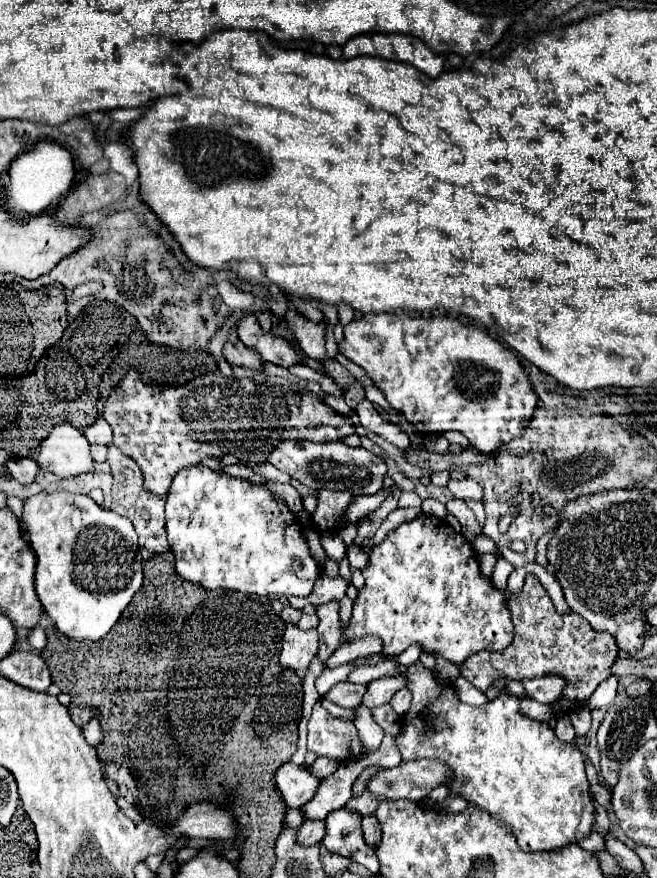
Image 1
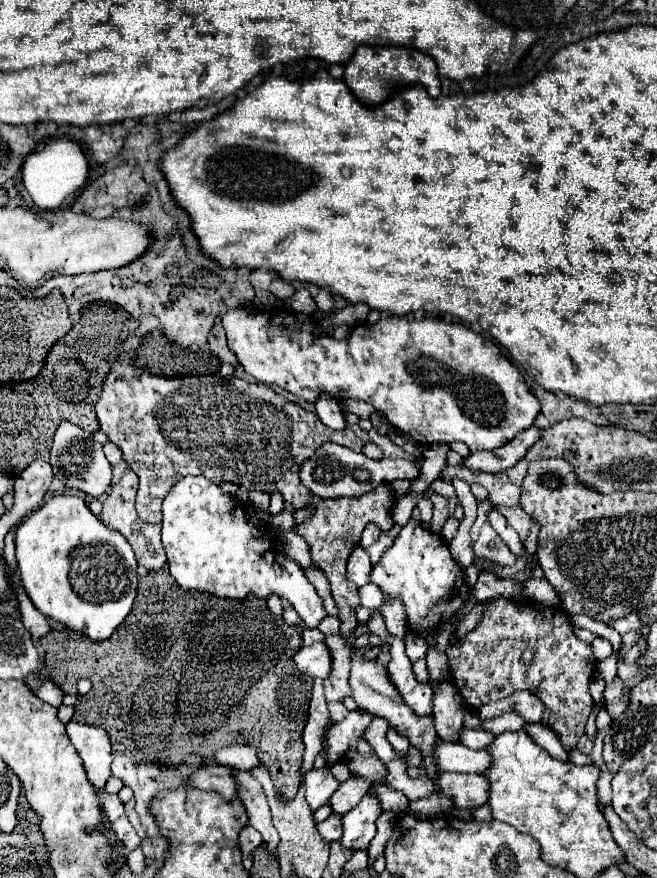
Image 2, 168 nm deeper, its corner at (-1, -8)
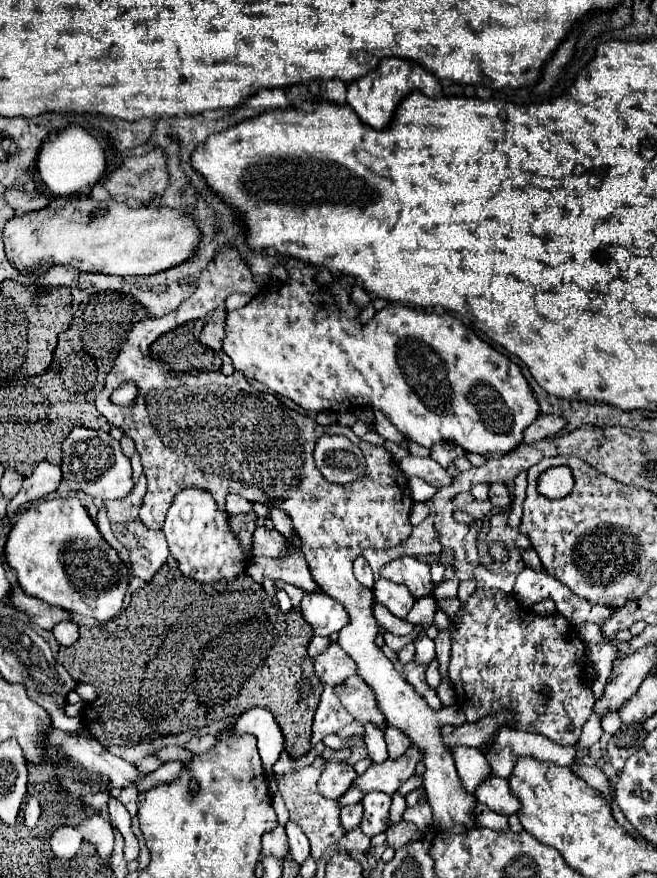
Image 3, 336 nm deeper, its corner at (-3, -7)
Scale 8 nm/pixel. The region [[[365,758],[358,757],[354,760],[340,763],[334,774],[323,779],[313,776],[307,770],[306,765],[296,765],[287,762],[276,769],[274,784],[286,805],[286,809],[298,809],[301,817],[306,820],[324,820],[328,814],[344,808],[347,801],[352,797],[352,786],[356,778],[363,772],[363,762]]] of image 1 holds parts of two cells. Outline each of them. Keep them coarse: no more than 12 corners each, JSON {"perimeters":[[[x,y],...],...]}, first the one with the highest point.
{"perimeters":[[[365,758],[340,763],[299,807],[306,820],[344,808]],[[287,762],[274,784],[286,809],[316,794],[320,778],[306,765]]]}

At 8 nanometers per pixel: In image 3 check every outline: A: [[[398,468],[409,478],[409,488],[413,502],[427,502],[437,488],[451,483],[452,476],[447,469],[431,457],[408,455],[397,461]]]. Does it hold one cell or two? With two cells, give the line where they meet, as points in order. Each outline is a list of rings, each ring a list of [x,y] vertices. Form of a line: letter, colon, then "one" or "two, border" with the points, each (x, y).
A: two, border (409, 478), (417, 476), (436, 488)

